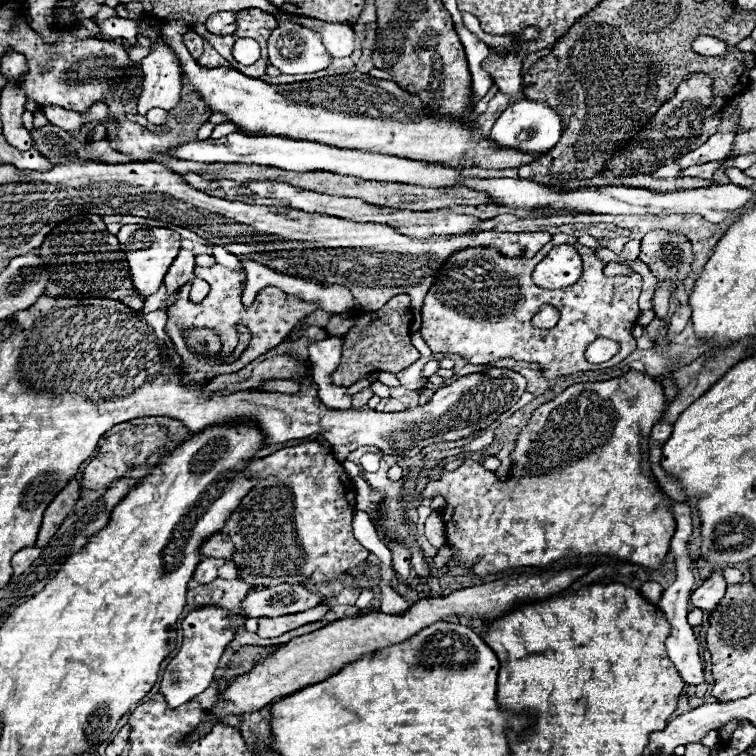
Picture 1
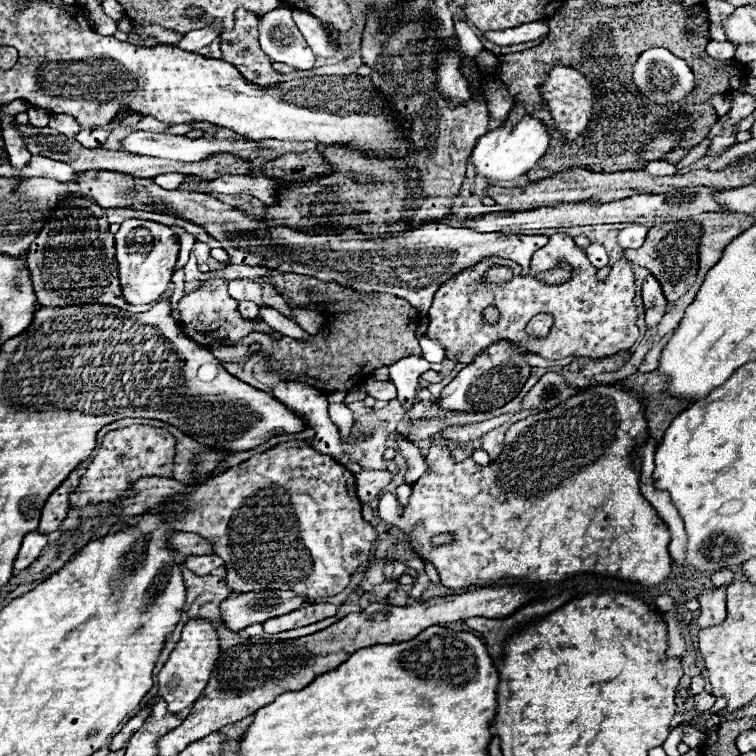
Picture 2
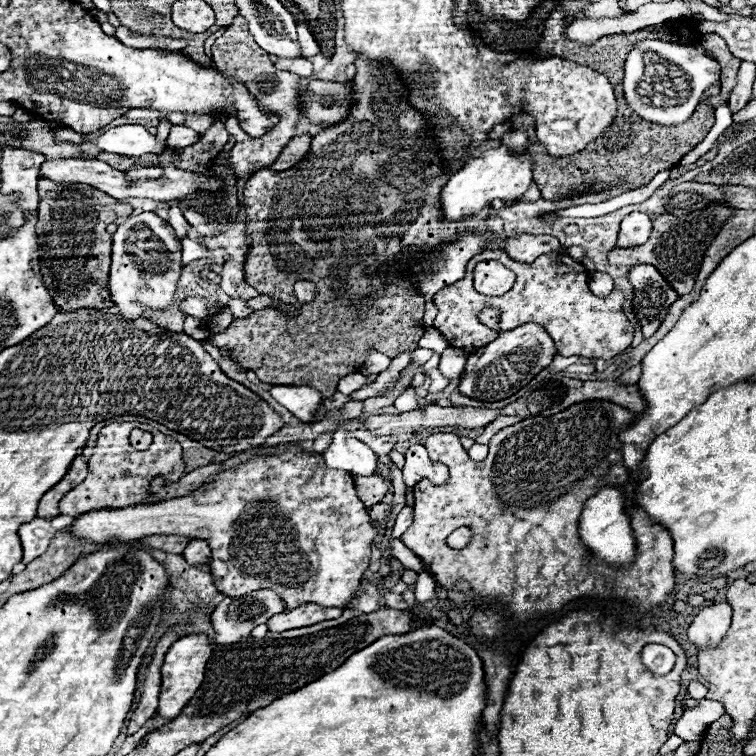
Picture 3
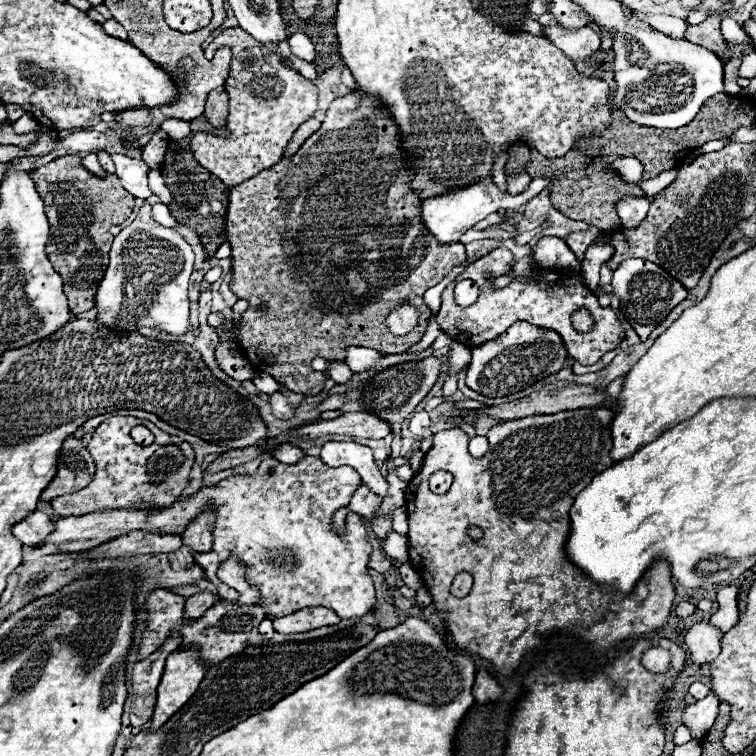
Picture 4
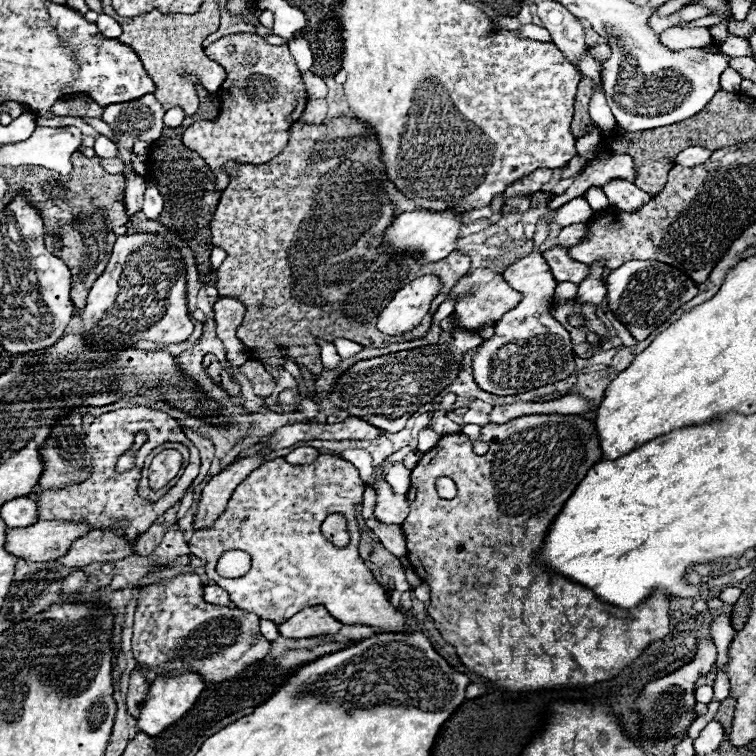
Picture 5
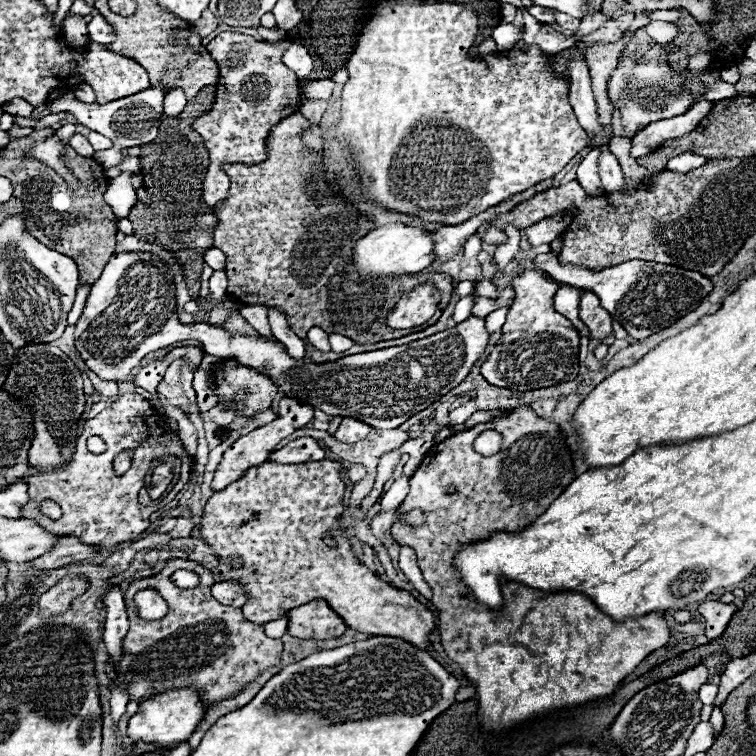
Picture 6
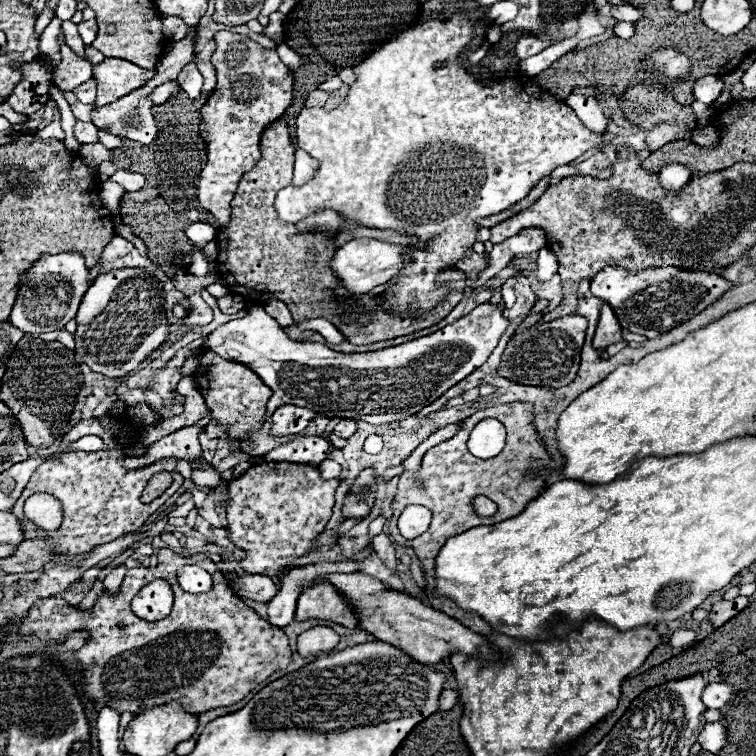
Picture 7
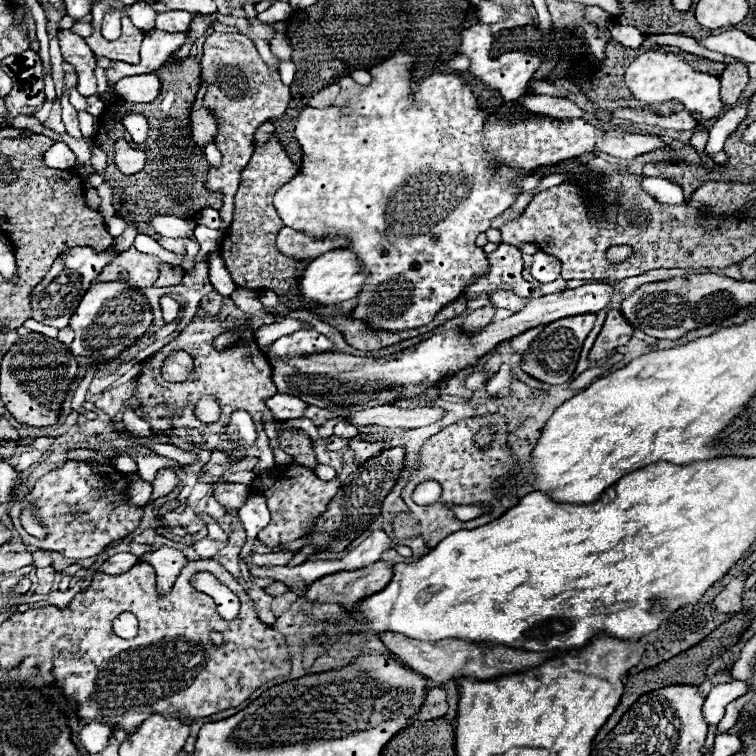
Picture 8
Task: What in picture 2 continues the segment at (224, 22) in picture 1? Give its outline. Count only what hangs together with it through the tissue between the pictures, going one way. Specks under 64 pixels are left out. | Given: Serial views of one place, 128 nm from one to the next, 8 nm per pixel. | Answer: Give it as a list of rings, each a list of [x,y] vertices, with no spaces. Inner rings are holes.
[[[202,28],[202,30],[198,30],[198,32],[188,32],[178,44],[174,44],[174,46],[180,46],[180,48],[184,48],[184,50],[188,50],[188,52],[196,52],[198,48],[202,48],[202,46],[206,46],[206,44],[210,44],[216,36],[220,34],[220,30],[218,28]]]

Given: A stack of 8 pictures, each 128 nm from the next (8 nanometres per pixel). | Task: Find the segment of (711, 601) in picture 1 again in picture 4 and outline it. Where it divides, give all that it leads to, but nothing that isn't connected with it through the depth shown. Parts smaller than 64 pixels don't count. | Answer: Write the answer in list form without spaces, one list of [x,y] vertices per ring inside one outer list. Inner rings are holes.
[[[708,620],[694,624],[686,634],[686,644],[692,654],[692,662],[698,666],[710,664],[720,654],[720,640],[722,632],[714,626],[710,626]]]

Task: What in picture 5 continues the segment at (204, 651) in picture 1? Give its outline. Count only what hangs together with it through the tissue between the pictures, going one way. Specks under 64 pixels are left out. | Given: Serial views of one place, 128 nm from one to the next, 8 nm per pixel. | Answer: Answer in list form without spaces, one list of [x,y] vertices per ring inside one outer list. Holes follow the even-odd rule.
[[[180,674],[154,680],[136,720],[138,732],[148,736],[164,732],[196,704],[202,690],[204,682],[198,674]]]

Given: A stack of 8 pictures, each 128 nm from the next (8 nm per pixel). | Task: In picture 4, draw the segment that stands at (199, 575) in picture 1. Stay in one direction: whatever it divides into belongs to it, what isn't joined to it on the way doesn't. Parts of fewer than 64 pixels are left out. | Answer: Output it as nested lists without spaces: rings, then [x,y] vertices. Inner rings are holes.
[[[210,506],[208,510],[202,510],[184,530],[182,540],[186,546],[190,546],[194,552],[206,552],[212,548],[212,528],[216,520],[216,510]]]

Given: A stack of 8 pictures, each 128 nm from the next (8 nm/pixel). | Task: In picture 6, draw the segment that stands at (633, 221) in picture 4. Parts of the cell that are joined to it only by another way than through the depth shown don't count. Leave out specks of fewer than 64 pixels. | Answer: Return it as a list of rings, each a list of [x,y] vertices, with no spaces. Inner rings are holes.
[[[602,150],[598,156],[598,176],[606,192],[624,190],[624,174],[620,170],[620,164],[616,162],[616,156],[610,150]]]

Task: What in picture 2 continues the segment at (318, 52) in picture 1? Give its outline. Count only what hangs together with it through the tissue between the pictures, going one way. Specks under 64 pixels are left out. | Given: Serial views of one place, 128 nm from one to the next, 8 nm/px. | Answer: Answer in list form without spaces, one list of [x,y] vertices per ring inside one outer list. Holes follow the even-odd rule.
[[[278,8],[260,14],[258,18],[260,18],[258,24],[260,48],[274,62],[282,62],[298,70],[310,70],[314,66],[316,56],[308,48],[302,34],[298,34],[290,10]]]

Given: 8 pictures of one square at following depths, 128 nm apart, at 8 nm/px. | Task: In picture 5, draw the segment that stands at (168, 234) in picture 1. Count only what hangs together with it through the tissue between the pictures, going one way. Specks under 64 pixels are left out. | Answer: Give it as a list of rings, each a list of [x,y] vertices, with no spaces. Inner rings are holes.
[[[154,234],[118,236],[106,270],[88,294],[82,324],[84,340],[98,350],[120,352],[136,346],[138,340],[156,344],[184,342],[194,324],[186,308],[186,268],[180,252]]]

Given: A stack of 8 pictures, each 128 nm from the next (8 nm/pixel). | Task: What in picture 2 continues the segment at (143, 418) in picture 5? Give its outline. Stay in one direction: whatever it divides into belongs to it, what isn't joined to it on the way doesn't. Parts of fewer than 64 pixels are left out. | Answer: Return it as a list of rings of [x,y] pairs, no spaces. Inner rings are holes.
[[[132,424],[126,428],[110,430],[104,438],[98,450],[94,450],[92,462],[86,470],[86,474],[80,478],[80,486],[70,496],[70,508],[82,508],[90,504],[112,504],[122,502],[130,486],[144,478],[144,476],[164,476],[172,478],[174,472],[174,454],[176,454],[176,438],[170,432],[164,432],[154,426],[142,426]]]

